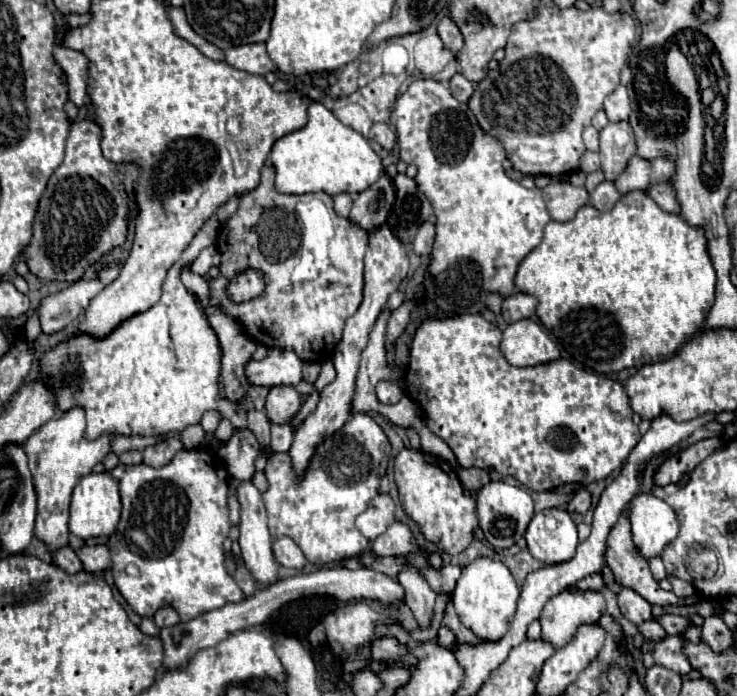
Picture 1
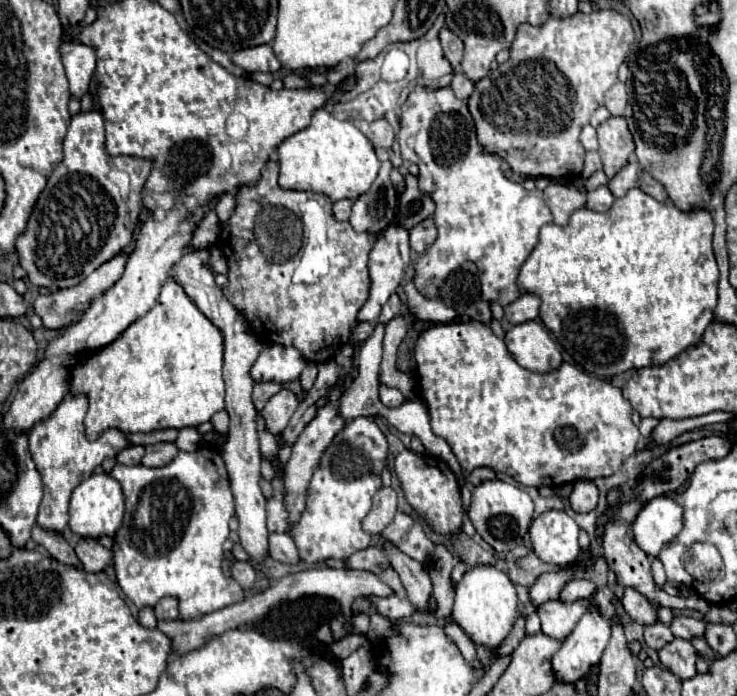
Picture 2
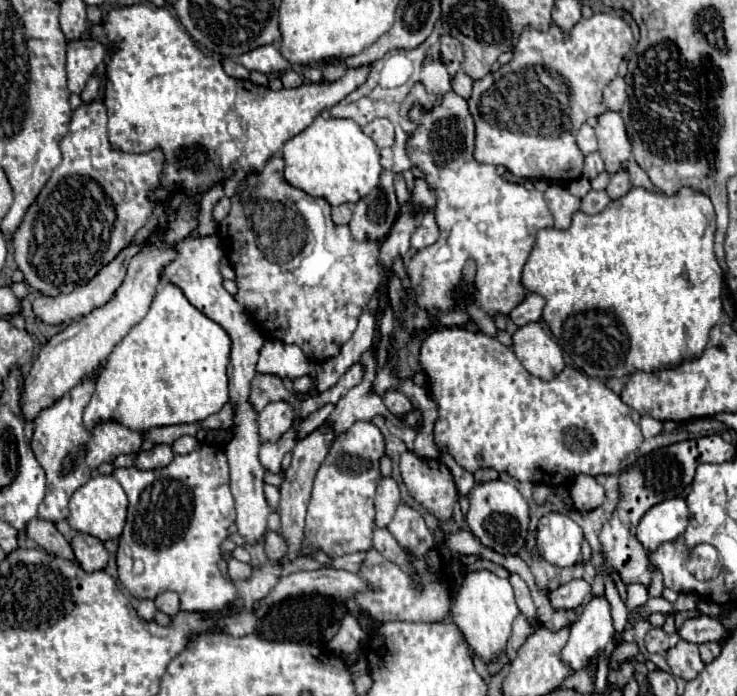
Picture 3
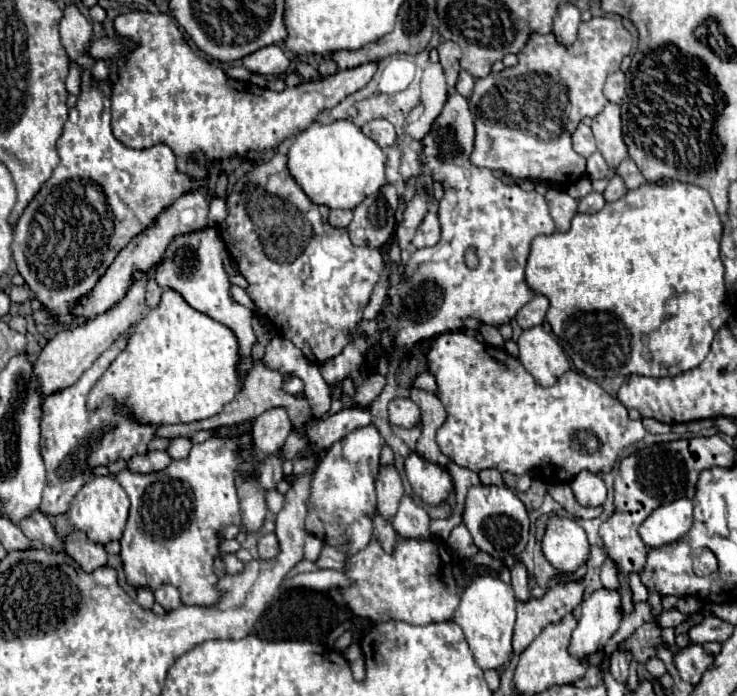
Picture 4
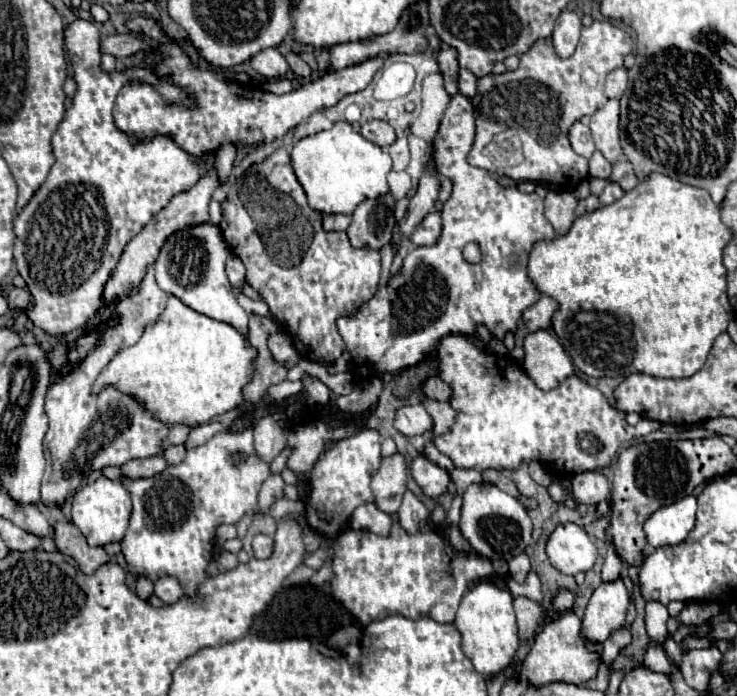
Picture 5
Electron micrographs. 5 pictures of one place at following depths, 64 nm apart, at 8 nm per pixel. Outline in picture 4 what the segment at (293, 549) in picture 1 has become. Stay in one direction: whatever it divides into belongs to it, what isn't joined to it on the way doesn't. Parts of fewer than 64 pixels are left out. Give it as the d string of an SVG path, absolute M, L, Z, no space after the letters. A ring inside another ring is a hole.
M266 534L258 538L258 554L262 560L270 560L278 554L278 540L274 534Z

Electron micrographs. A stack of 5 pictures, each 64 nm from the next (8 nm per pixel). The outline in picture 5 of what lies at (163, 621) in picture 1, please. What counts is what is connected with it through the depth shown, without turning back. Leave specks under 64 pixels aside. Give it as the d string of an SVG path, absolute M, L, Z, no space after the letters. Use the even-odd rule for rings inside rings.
M162 576L154 582L154 594L164 602L164 604L174 604L178 598L184 596L180 582L174 576Z

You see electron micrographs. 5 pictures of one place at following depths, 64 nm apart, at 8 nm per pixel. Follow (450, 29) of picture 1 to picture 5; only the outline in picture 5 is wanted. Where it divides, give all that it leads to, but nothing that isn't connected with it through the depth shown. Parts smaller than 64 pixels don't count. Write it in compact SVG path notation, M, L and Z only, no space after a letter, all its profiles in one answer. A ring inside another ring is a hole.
M442 46L438 54L438 66L444 76L444 88L450 96L458 94L458 60L456 60L456 50L450 46Z

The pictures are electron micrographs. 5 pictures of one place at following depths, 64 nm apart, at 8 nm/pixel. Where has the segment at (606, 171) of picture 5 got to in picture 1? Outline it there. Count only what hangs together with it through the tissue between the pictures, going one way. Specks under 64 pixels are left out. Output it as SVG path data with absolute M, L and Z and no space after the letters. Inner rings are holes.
M584 152L580 168L582 168L584 174L590 174L590 172L598 170L598 168L600 168L600 158L598 158L598 154L596 154L596 152Z

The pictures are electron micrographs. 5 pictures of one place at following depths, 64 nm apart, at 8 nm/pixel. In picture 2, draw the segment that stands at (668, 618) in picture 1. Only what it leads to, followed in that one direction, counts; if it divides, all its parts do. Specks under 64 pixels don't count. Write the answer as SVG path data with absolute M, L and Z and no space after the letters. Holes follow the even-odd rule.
M676 616L672 620L672 634L676 638L684 638L684 640L692 640L692 638L704 638L708 628L706 620L696 620L696 618L686 618L686 616Z

